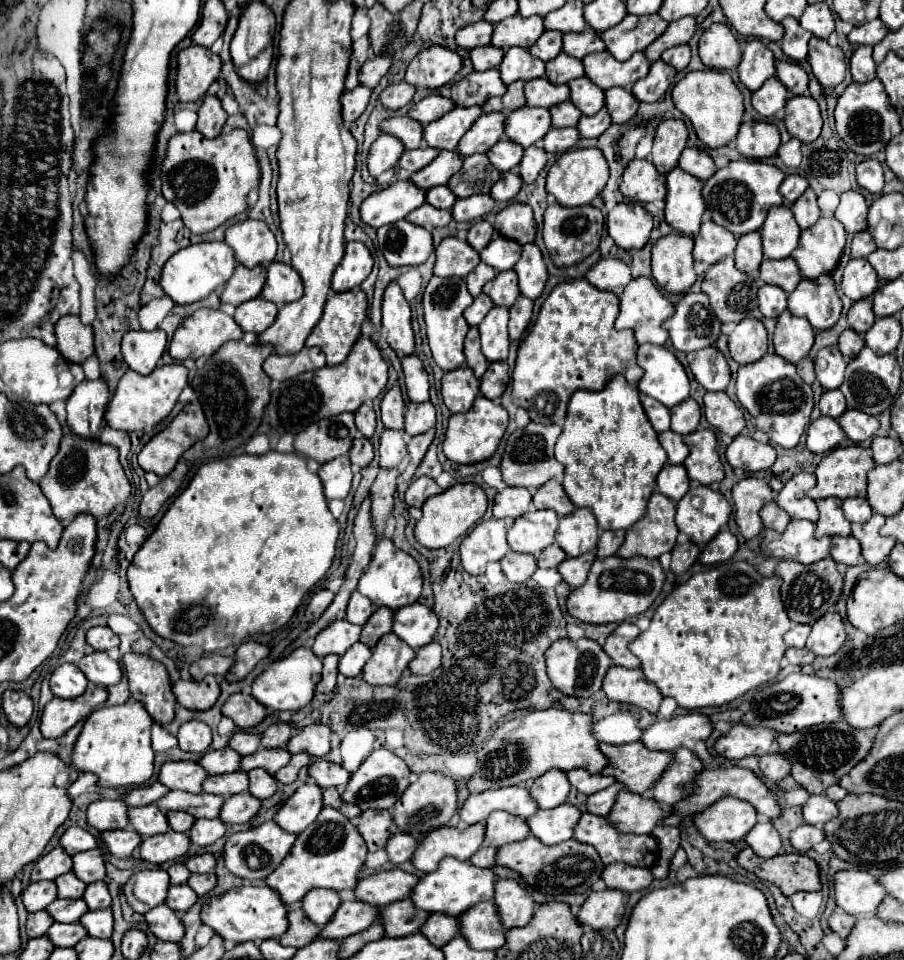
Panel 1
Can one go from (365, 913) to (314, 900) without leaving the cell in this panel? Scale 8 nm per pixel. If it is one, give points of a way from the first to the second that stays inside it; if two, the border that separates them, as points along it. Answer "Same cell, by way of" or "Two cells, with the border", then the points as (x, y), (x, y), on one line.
Two cells, with the border (321, 928), (325, 927), (328, 923), (330, 923), (332, 917), (334, 917), (335, 915), (335, 912), (338, 910), (338, 907), (340, 907), (341, 902)

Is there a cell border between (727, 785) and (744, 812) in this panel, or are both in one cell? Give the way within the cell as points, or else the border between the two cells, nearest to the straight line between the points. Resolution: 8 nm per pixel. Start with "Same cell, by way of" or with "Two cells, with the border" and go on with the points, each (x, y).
Two cells, with the border (694, 815), (711, 807), (720, 799), (730, 796), (753, 804), (760, 817)

